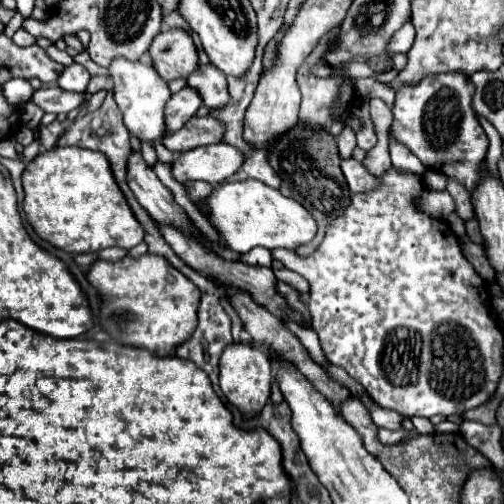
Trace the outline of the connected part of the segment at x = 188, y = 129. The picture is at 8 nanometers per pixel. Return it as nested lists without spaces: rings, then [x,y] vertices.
[[[191,117],[179,131],[167,135],[163,145],[169,151],[189,151],[201,145],[219,143],[223,139],[225,127],[213,117]]]

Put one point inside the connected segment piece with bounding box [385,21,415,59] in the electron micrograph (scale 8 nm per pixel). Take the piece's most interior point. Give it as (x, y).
(402, 39)

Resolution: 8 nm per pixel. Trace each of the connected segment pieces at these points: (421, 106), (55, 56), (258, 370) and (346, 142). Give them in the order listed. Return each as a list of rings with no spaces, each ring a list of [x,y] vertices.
[[[449,73],[429,75],[421,83],[413,85],[413,87],[405,85],[397,91],[397,99],[395,99],[395,107],[393,107],[395,119],[391,125],[393,137],[399,139],[401,143],[405,143],[411,149],[411,153],[427,169],[435,169],[435,171],[443,173],[445,177],[459,181],[469,193],[473,193],[477,183],[481,181],[481,163],[483,163],[487,147],[489,147],[489,139],[473,113],[471,99],[473,99],[473,83],[469,81],[467,75],[449,75]]]
[[[49,45],[49,47],[47,47],[47,55],[49,55],[53,61],[61,63],[61,65],[71,65],[71,63],[73,63],[73,57],[69,57],[67,51],[59,51],[55,45]]]
[[[235,345],[227,347],[221,355],[221,375],[219,375],[221,391],[227,395],[229,403],[233,403],[245,419],[257,417],[263,405],[271,395],[271,363],[269,355],[251,345]]]
[[[345,127],[341,131],[341,135],[337,137],[337,149],[339,149],[339,157],[341,159],[349,159],[353,157],[353,149],[357,147],[357,141],[355,141],[355,133],[351,131],[351,127]]]

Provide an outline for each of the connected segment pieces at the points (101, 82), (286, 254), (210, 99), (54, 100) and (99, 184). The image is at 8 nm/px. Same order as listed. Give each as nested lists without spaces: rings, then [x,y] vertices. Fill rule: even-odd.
[[[94,76],[89,82],[89,85],[87,87],[87,93],[94,94],[100,90],[108,89],[110,82],[110,77]]]
[[[391,169],[385,177],[381,177],[381,185],[377,189],[351,197],[349,209],[345,209],[345,213],[341,217],[337,217],[327,227],[325,239],[309,257],[299,257],[295,251],[271,251],[271,253],[273,253],[273,259],[279,259],[287,269],[303,275],[309,281],[311,297],[309,297],[307,305],[309,305],[309,311],[313,317],[311,325],[319,335],[321,349],[323,349],[325,357],[329,359],[329,363],[343,367],[357,383],[361,383],[365,387],[365,391],[371,395],[371,399],[377,405],[393,409],[407,417],[461,415],[467,409],[483,405],[495,393],[495,389],[501,381],[501,375],[503,375],[503,331],[499,331],[499,327],[491,319],[491,309],[489,309],[491,297],[487,293],[485,281],[481,277],[477,277],[471,263],[463,257],[455,233],[449,229],[449,225],[445,221],[433,219],[415,207],[415,199],[419,197],[421,189],[423,189],[423,179],[419,175],[415,175],[415,173],[401,175],[395,169]]]
[[[199,65],[199,69],[187,77],[187,85],[199,93],[203,105],[209,109],[223,109],[229,103],[225,73],[213,65]]]
[[[49,85],[49,87],[41,87],[33,93],[31,101],[41,107],[45,113],[69,113],[77,107],[83,105],[87,95],[75,95],[71,91],[61,91],[57,85]]]
[[[55,147],[29,161],[21,179],[25,191],[23,211],[27,213],[27,221],[35,233],[53,247],[77,255],[97,253],[105,247],[131,249],[143,241],[143,229],[137,219],[133,219],[133,213],[129,211],[129,205],[125,203],[125,197],[121,195],[121,189],[117,187],[103,153],[81,147]]]

